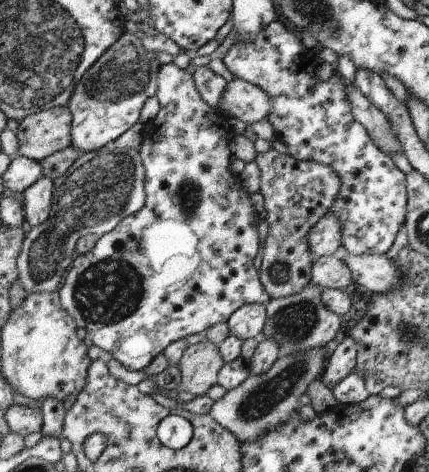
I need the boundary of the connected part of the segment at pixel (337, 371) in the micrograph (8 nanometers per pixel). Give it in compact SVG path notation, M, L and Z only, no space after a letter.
M346 336L327 359L328 365L323 370L320 380L332 389L335 384L355 370L357 356L357 346L354 339L351 336Z

